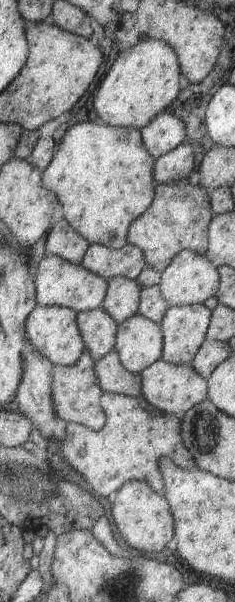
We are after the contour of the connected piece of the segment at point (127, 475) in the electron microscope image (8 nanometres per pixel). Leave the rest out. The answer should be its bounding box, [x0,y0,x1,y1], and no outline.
[57,392,194,497]

